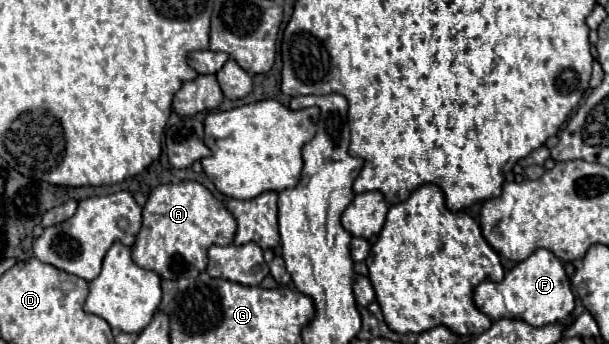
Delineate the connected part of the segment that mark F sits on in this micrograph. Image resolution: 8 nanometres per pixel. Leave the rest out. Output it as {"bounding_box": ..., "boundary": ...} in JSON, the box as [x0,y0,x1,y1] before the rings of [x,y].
{"bounding_box":[474,250,574,326],"boundary":[[[536,250],[528,260],[514,266],[502,282],[482,282],[474,290],[474,304],[492,320],[512,318],[530,326],[548,326],[562,322],[574,310],[574,294],[560,260],[550,250]]]}

